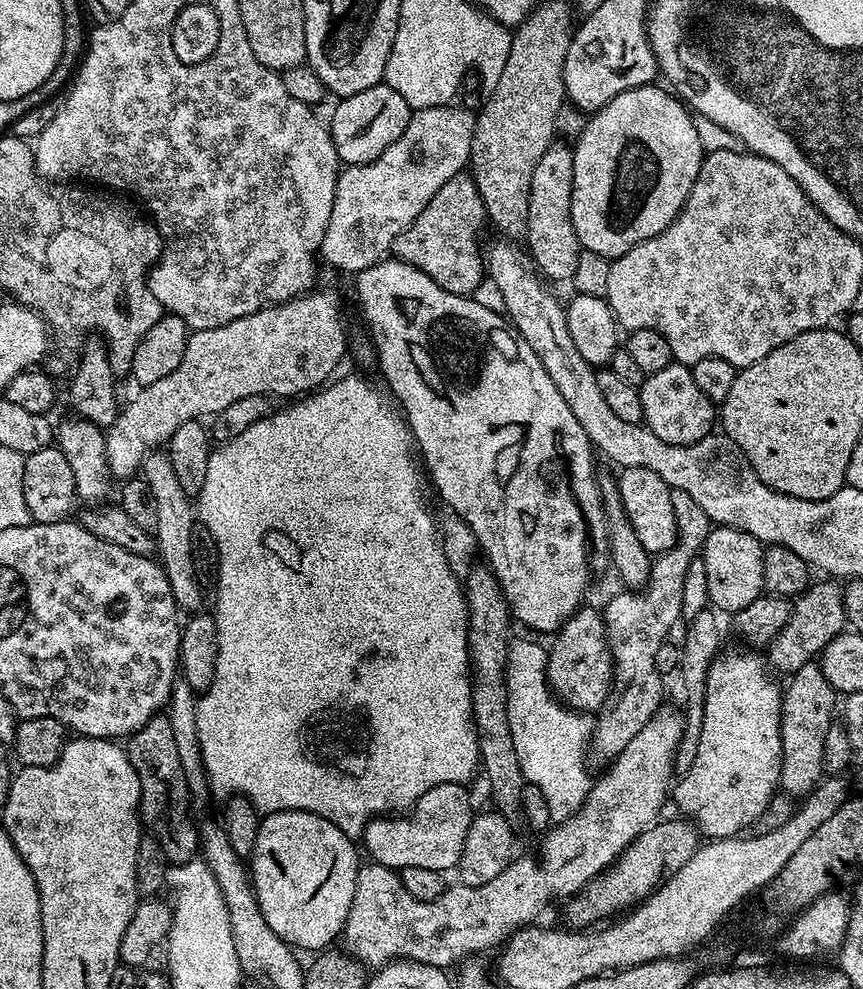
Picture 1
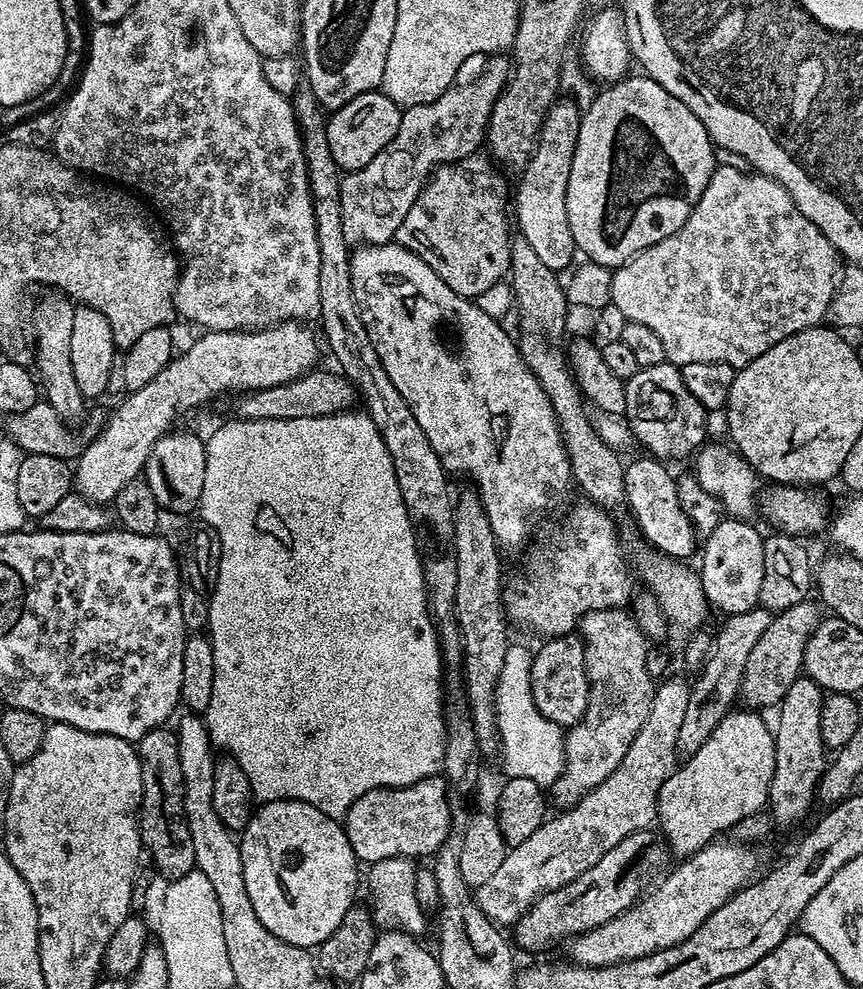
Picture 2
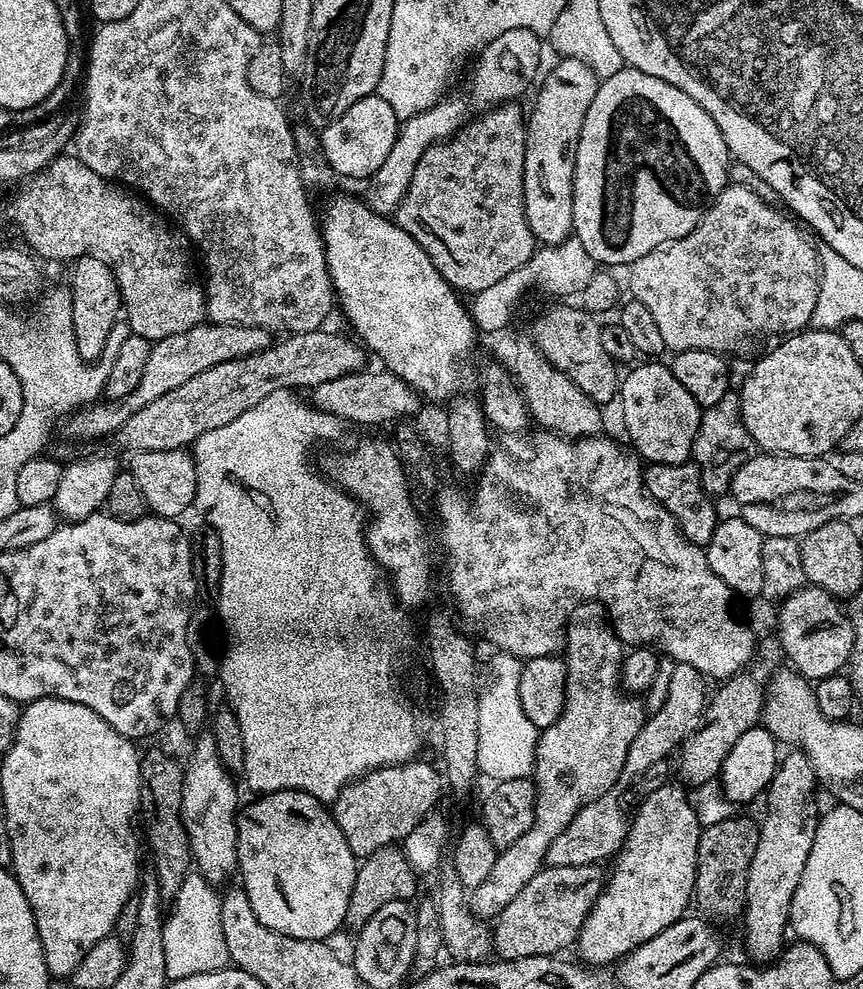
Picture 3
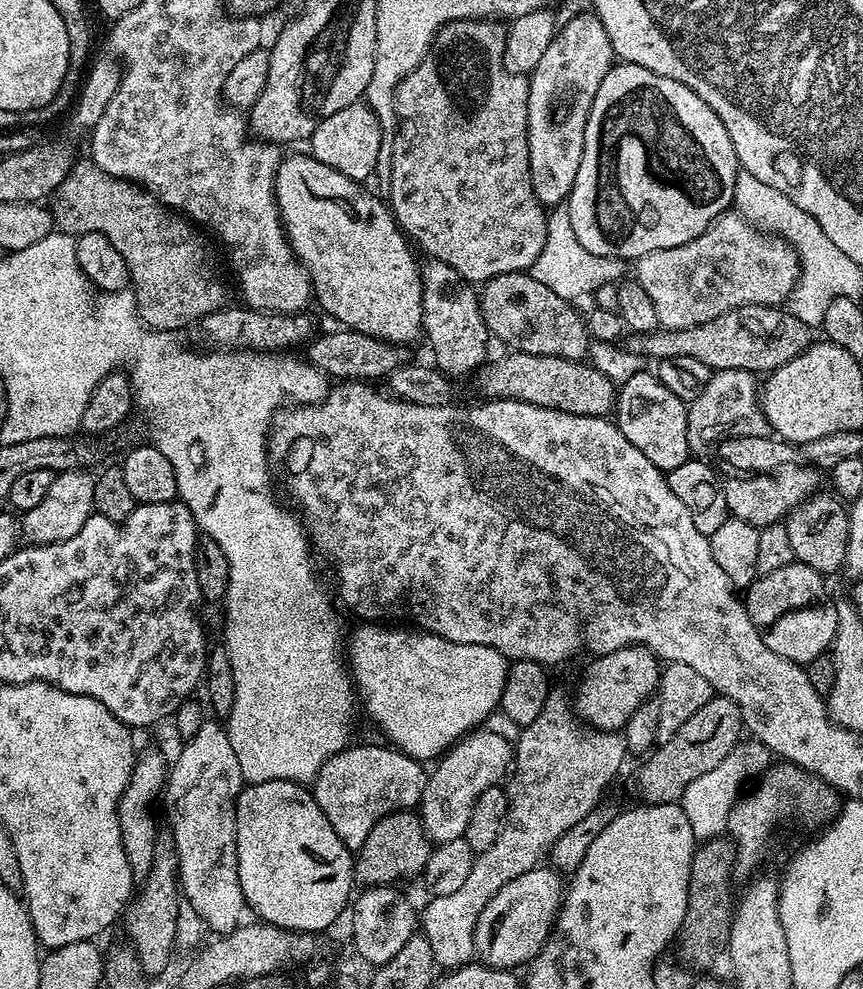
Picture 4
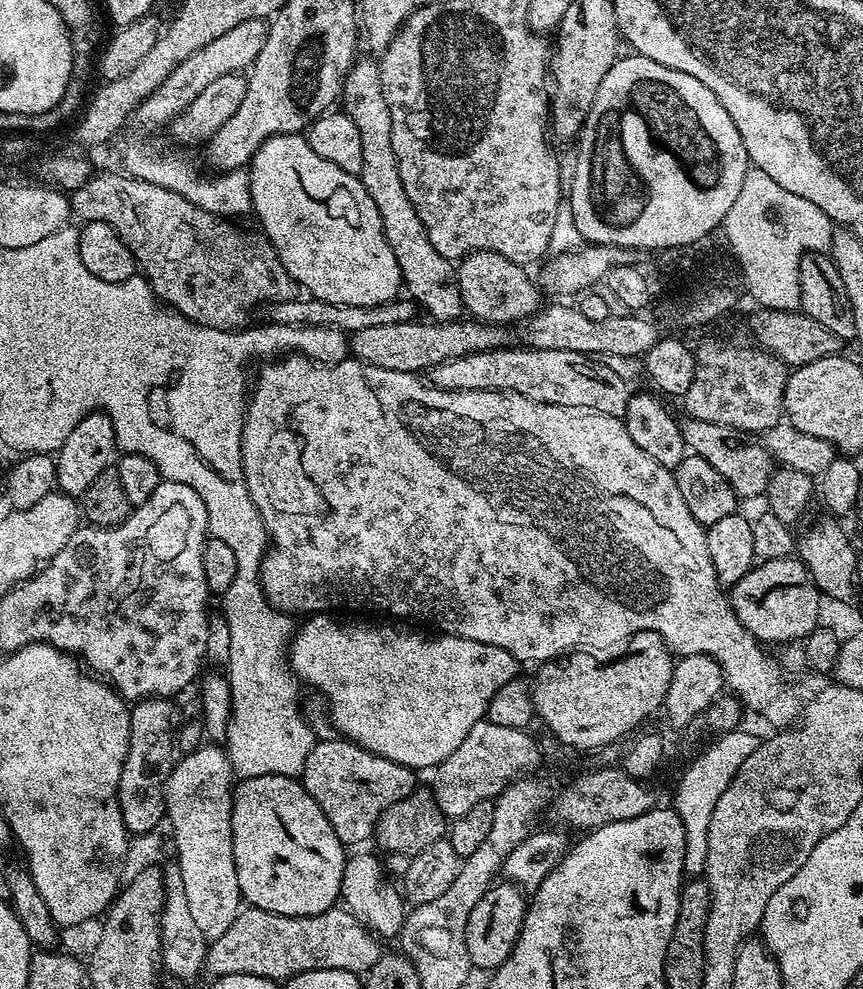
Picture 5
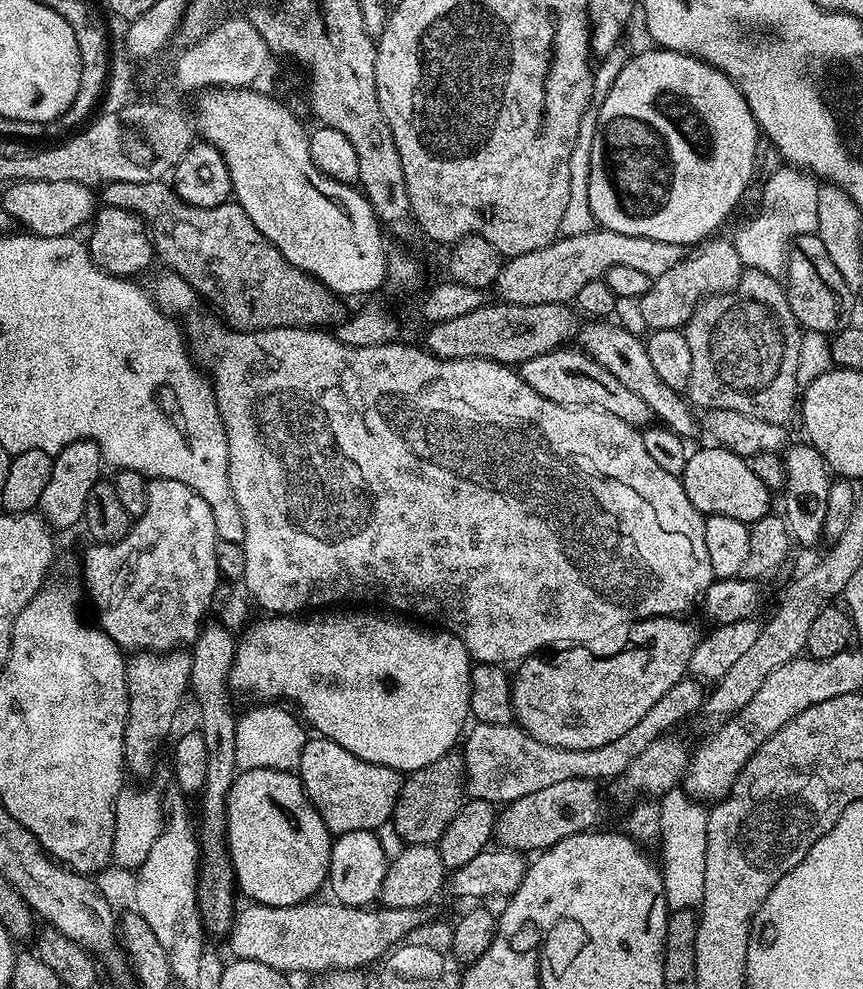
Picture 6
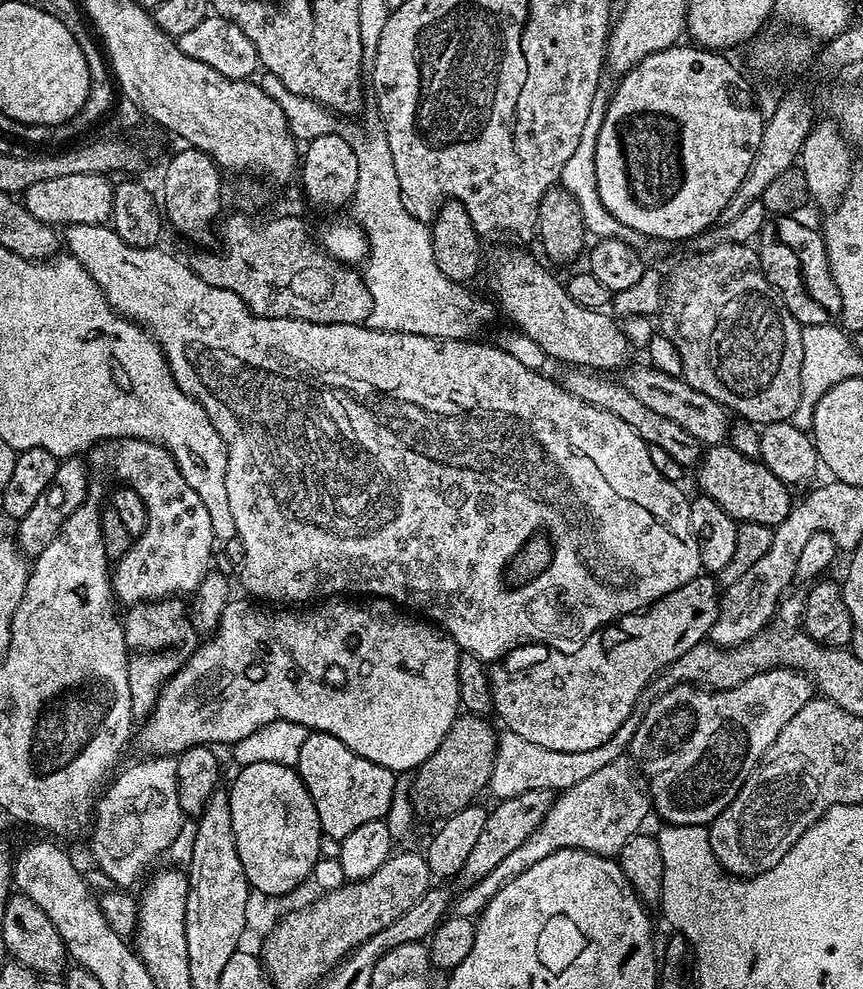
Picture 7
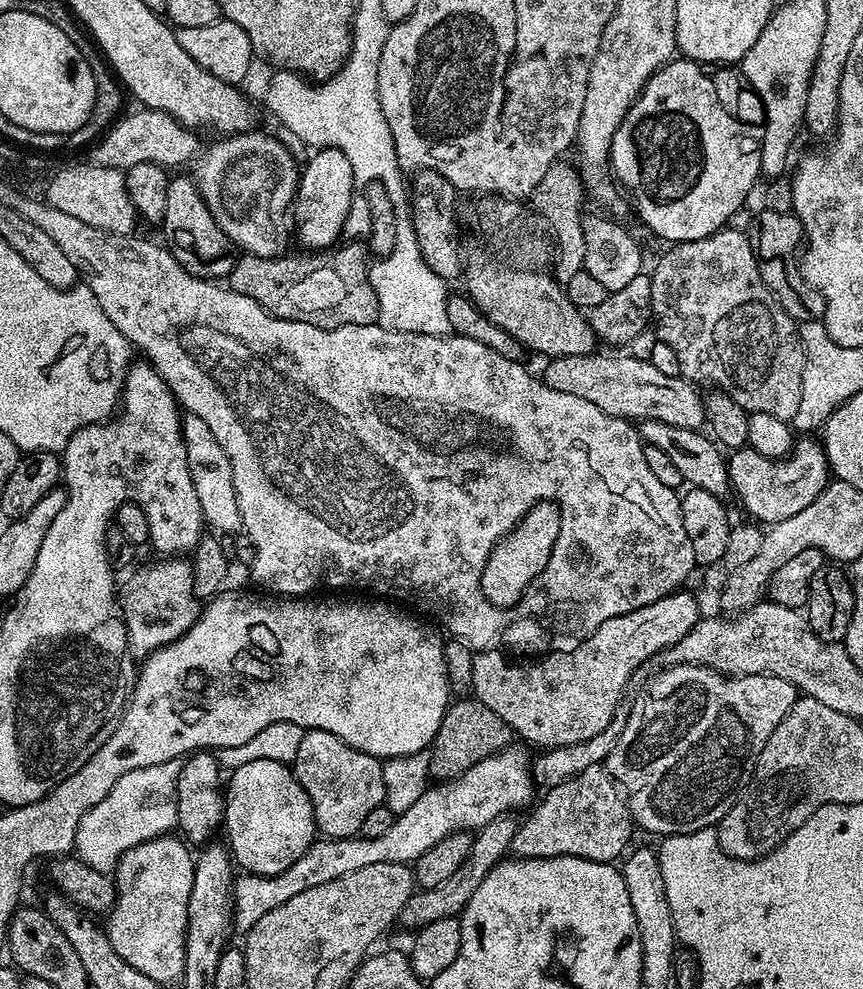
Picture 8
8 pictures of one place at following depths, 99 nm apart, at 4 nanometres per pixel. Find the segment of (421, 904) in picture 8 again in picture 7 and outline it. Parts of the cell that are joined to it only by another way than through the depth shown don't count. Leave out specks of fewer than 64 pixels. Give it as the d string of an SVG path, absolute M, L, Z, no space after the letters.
M526 790L526 794L499 801L495 805L497 808L493 807L489 811L486 826L482 826L482 834L478 837L474 850L470 850L470 858L466 858L466 866L462 866L462 870L454 878L458 889L465 890L482 882L482 878L486 878L486 874L490 874L490 870L494 870L502 858L509 856L530 834L538 830L539 824L546 818L552 806L553 799L554 794L550 790Z

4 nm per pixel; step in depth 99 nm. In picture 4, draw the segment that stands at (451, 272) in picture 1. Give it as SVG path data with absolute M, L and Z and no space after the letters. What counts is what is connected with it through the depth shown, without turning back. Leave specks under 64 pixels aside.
M492 18L482 20L452 20L440 27L436 39L423 62L396 87L396 118L398 131L392 144L392 181L388 184L388 196L396 223L413 241L417 240L433 260L454 266L458 274L469 282L483 282L498 274L523 272L532 267L542 254L547 238L549 213L536 197L530 172L530 146L528 145L528 76L511 72L504 67L506 28Z

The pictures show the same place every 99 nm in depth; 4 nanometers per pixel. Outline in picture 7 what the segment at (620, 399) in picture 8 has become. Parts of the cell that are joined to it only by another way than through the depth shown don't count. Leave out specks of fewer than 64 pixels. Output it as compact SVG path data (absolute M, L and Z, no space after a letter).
M651 366L643 367L629 367L622 378L623 388L628 390L634 398L638 398L638 402L643 402L645 406L650 406L650 410L670 418L670 422L678 422L678 426L682 426L682 430L686 430L686 434L693 436L701 446L715 446L729 439L728 409L714 402L714 398L694 390L694 386L690 386L679 376L671 376Z

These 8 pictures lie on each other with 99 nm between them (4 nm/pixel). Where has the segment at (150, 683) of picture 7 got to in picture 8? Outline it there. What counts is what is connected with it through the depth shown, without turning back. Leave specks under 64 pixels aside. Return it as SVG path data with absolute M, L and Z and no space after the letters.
M184 558L160 560L134 573L125 588L123 585L120 596L120 614L127 628L128 649L138 660L176 641L200 613L200 604L193 590L191 563Z

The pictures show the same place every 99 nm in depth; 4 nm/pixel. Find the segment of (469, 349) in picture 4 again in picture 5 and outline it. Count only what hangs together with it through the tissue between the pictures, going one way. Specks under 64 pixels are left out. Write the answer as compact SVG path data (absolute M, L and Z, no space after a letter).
M357 59L344 80L339 103L342 111L358 126L358 135L362 138L362 170L360 181L366 186L366 194L374 198L374 206L378 206L378 218L382 218L382 230L386 234L386 242L390 242L390 250L394 250L394 258L398 258L398 270L407 295L421 309L429 312L436 322L449 322L461 319L464 303L460 297L460 287L456 278L453 261L448 260L438 250L434 250L430 242L430 234L426 234L426 226L422 226L422 218L410 206L410 198L406 198L406 186L402 186L402 174L398 174L398 158L392 145L392 127L390 126L390 106L386 106L386 98L382 94L380 69L377 61Z

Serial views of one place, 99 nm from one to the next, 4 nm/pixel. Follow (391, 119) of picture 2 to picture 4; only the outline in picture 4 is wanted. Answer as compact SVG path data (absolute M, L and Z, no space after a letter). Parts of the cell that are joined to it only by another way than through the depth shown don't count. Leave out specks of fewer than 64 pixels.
M357 102L330 114L314 130L310 139L310 154L318 162L346 174L346 178L357 182L368 182L376 163L380 160L380 147L384 144L386 133L380 127L380 120L372 113L367 103Z

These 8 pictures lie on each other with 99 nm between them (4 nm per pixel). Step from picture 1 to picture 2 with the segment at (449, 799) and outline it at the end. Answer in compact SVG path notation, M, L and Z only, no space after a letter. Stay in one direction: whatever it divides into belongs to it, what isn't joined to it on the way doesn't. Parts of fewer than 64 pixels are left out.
M443 775L419 780L405 788L389 786L371 788L350 806L342 823L357 861L371 866L379 860L416 856L419 852L440 851L452 826L452 810L448 807L448 786Z

